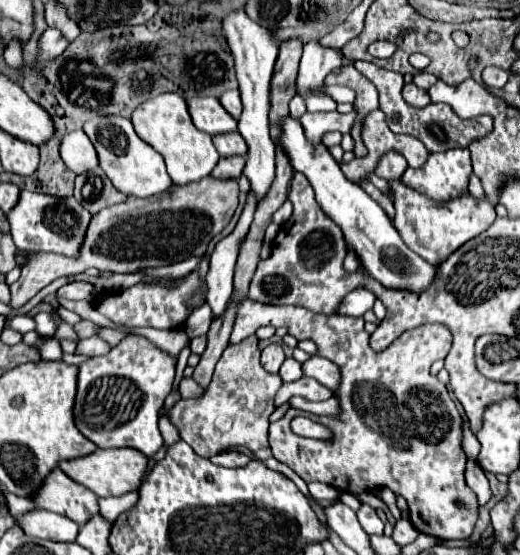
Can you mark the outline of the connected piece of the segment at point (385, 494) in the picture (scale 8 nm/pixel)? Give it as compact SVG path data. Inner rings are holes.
M383 488L377 494L377 497L386 504L390 512L392 512L392 515L394 516L396 521L399 521L401 519L401 512L396 504L396 495L390 489Z

